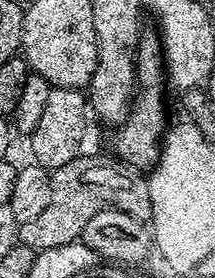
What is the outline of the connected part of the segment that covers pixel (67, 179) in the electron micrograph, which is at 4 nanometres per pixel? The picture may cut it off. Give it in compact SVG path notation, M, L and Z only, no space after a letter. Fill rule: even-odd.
M81 155L75 157L70 163L51 170L51 175L50 204L36 218L30 219L30 223L19 223L18 241L21 245L39 251L50 247L62 247L62 243L81 240L86 223L90 223L90 219L94 219L94 215L98 215L98 211L106 211L110 208L126 211L126 215L134 215L134 219L145 223L152 220L149 178L141 170L136 169L133 165L127 165L126 162L115 156L87 157L87 155Z

